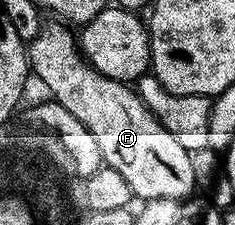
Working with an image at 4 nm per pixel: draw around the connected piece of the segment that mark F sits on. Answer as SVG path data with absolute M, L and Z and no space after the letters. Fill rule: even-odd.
M42 24L37 32L37 38L28 42L27 56L35 77L37 73L38 79L53 92L50 93L52 100L67 107L67 111L71 111L71 115L75 115L75 119L79 119L79 123L83 123L83 127L91 131L95 143L99 145L102 162L108 168L119 171L123 179L127 179L134 198L142 202L155 199L186 200L192 194L189 192L194 192L195 189L195 175L191 171L191 154L179 144L175 135L171 135L171 131L167 131L167 127L163 127L163 123L159 123L159 119L144 105L132 84L104 77L85 60L79 48L78 38L68 29L70 26L65 25Z

